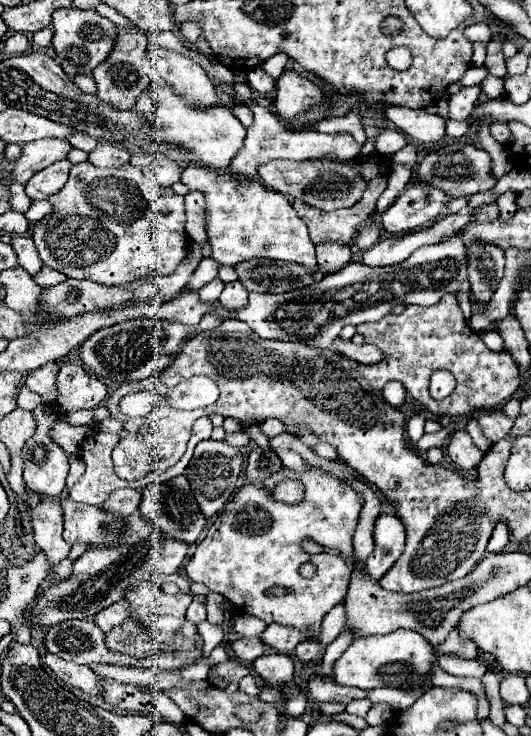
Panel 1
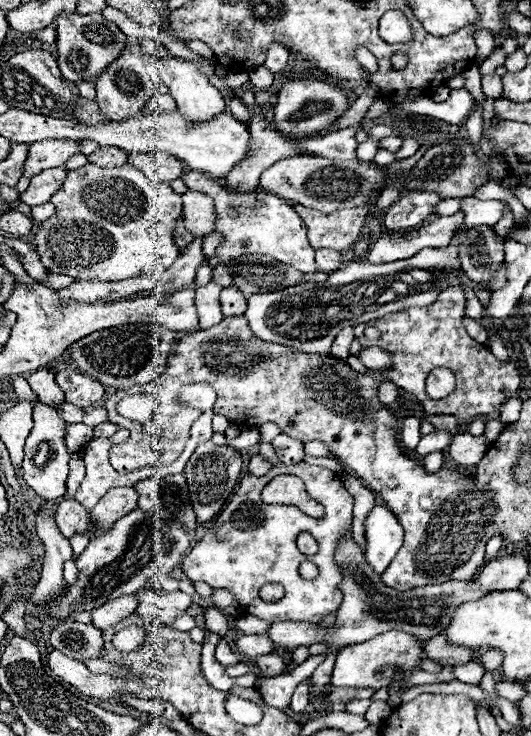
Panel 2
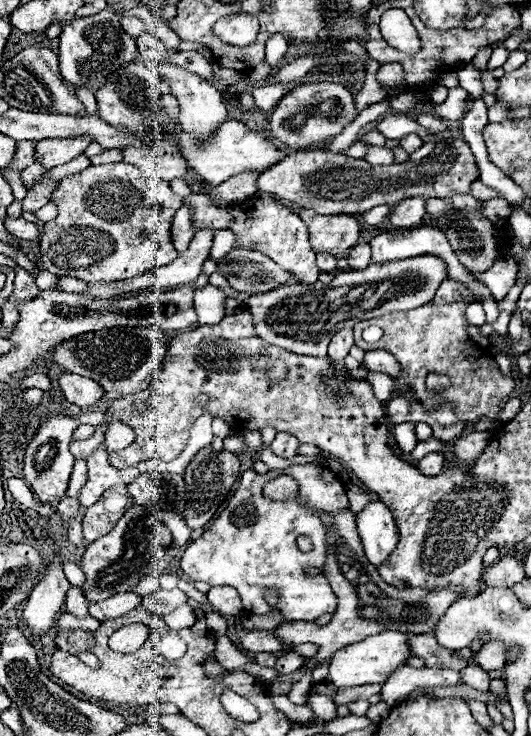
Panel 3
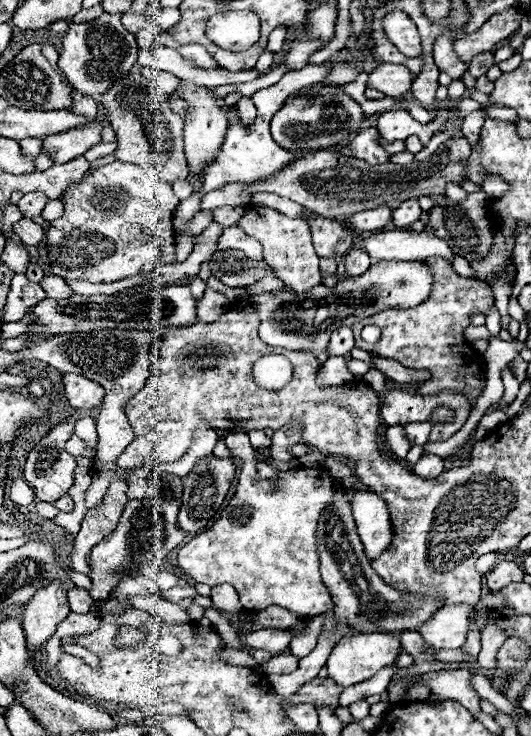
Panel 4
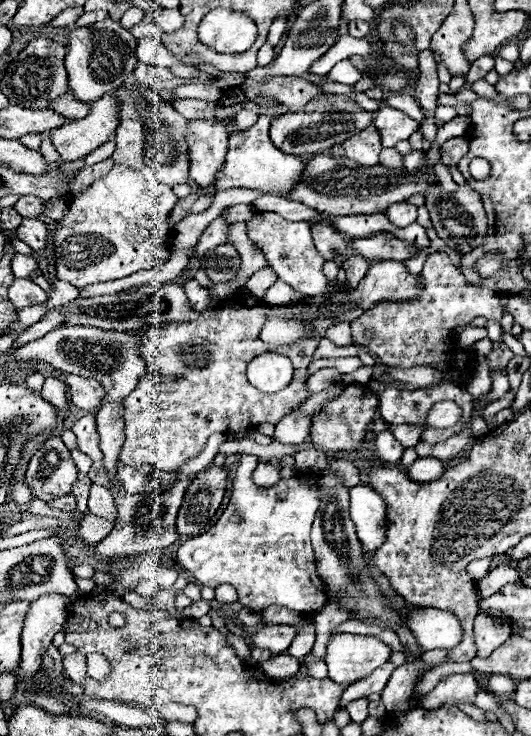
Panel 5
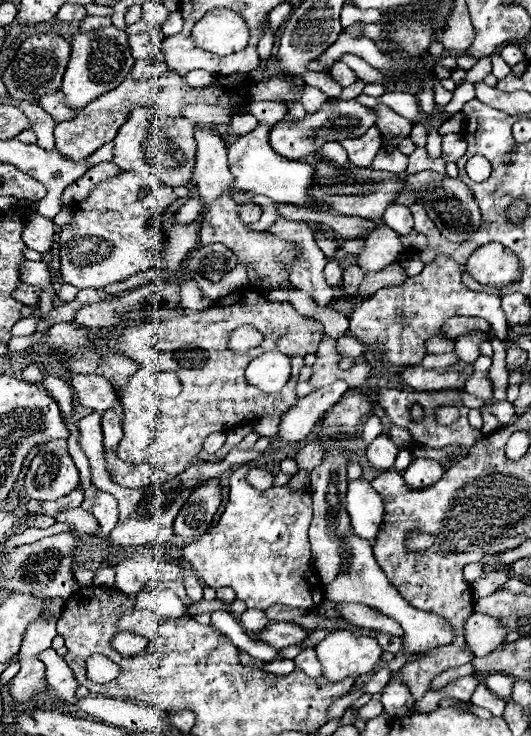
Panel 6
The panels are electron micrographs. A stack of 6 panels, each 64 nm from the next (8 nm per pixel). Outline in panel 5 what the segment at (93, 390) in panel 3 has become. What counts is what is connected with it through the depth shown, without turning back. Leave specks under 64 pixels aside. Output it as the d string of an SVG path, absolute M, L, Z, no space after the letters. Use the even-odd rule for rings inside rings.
M66 374L66 388L68 388L70 402L82 410L100 408L102 400L106 396L106 390L100 382L90 380L90 378L82 378L76 374Z

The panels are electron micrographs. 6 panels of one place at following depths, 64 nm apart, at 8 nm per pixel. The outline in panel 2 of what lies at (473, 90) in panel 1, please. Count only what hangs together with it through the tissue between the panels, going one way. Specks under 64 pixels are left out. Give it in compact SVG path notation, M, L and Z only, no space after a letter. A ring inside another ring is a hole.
M460 88L460 90L452 90L446 102L432 102L430 98L418 98L416 102L402 102L396 106L448 124L462 124L474 108L474 98L466 88Z

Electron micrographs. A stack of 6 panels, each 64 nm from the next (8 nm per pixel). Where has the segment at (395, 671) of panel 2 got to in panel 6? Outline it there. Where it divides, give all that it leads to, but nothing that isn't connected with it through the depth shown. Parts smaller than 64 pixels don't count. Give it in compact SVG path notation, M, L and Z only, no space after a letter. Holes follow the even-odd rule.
M338 630L328 634L316 646L318 660L324 668L324 678L330 682L340 682L344 678L358 678L368 672L382 660L382 646L370 638Z

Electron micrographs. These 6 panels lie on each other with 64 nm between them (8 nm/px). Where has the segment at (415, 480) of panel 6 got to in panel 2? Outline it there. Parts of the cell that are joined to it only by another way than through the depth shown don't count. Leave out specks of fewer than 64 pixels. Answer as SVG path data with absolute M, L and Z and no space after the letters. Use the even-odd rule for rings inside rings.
M430 452L422 458L422 464L428 472L438 472L442 468L442 452Z

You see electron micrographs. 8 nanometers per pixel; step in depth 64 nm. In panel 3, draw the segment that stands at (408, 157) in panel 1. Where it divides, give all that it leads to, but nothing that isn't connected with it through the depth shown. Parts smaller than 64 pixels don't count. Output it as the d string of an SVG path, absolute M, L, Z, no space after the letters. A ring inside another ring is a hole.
M408 134L408 136L404 136L402 140L400 140L400 146L402 146L402 150L404 152L408 152L408 154L412 154L412 152L416 152L420 146L422 146L424 142L416 136L416 134Z

